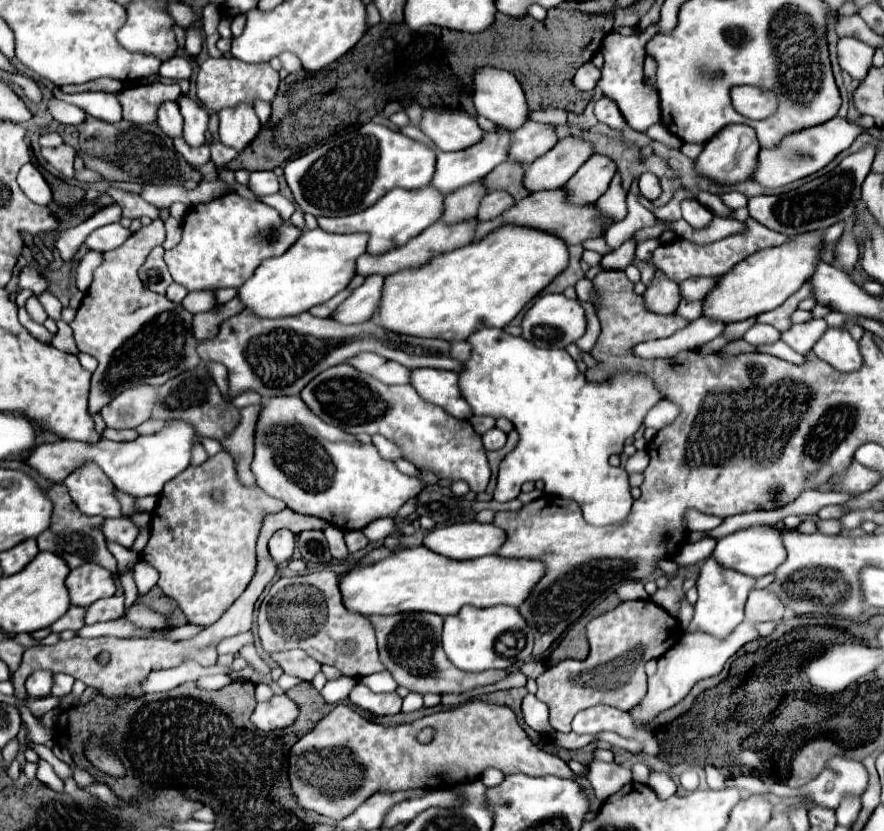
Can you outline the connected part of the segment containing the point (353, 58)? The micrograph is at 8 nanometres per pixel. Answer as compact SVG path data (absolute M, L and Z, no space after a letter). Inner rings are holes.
M549 10L547 18L543 22L531 18L531 16L521 16L521 18L509 18L501 12L495 14L495 22L477 34L467 34L467 32L455 32L455 30L441 30L437 26L423 26L423 30L409 30L405 24L395 24L395 26L383 26L377 24L369 28L363 38L355 44L353 50L349 50L345 56L335 60L329 68L323 68L319 72L313 72L313 76L305 70L297 74L289 74L285 80L279 84L279 94L275 96L273 102L273 114L271 120L261 128L259 138L247 146L231 164L231 170L273 170L275 166L283 166L287 158L295 158L305 152L315 148L321 140L329 138L335 134L339 128L351 126L351 124L365 124L369 122L375 114L379 114L387 102L401 102L403 106L411 102L419 102L423 108L435 106L437 110L463 110L471 116L475 116L475 106L471 102L471 74L479 66L495 66L503 68L511 74L517 76L519 84L525 90L527 106L531 110L541 110L541 108L561 108L567 112L581 114L585 106L593 98L593 90L581 92L573 86L573 76L575 70L589 62L593 54L599 50L599 44L603 38L613 30L613 12L609 14L587 14L579 10Z

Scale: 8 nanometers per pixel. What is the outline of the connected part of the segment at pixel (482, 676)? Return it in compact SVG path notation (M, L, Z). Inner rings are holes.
M401 612L391 616L369 616L369 622L377 634L379 656L385 668L393 674L399 686L407 686L419 694L461 694L477 686L493 684L507 676L505 670L485 670L485 672L465 672L449 662L441 646L443 616L431 612Z

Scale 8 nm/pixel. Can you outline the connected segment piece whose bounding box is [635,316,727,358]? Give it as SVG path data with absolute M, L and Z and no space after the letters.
M701 316L701 318L693 320L687 328L675 332L669 338L637 344L635 354L643 356L643 358L663 358L663 356L669 358L669 356L675 356L677 352L681 352L685 348L701 348L707 340L717 338L725 330L725 326L727 324L721 320Z

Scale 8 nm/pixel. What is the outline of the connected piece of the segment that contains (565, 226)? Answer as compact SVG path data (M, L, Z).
M563 188L533 192L531 196L519 200L513 208L509 208L499 218L495 218L491 222L481 222L477 226L475 240L483 238L485 234L489 234L489 230L499 228L499 224L521 224L521 226L531 226L531 228L547 230L547 232L557 234L559 238L563 238L567 244L581 244L583 240L587 240L587 238L599 238L605 232L605 216L601 214L601 210L595 204L577 206L577 204L567 202L567 194L563 194Z

